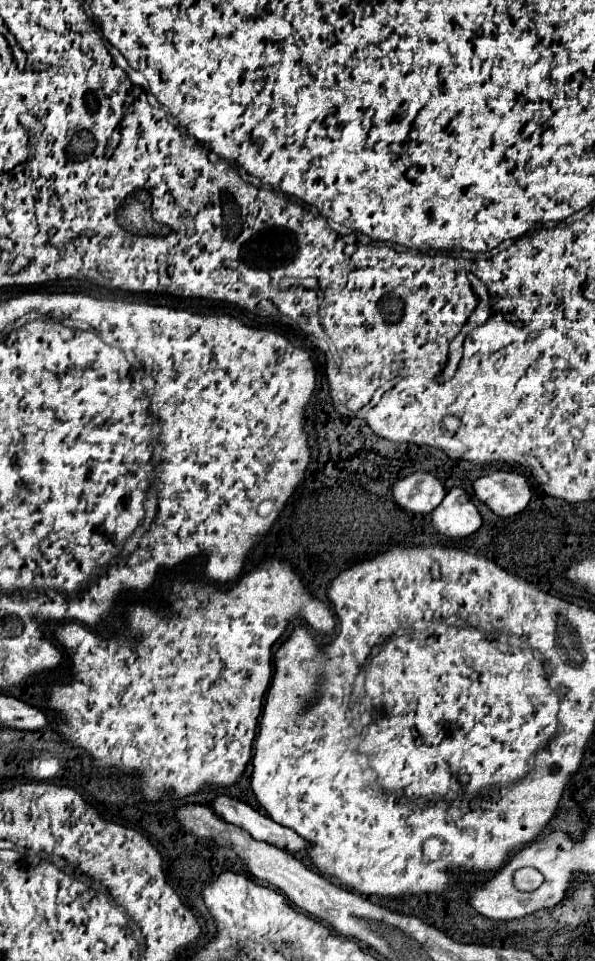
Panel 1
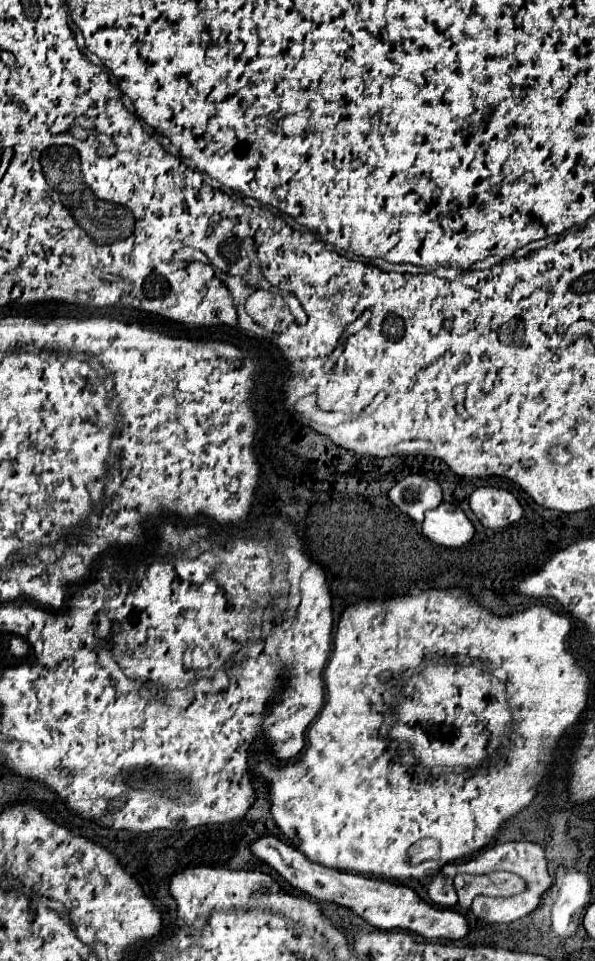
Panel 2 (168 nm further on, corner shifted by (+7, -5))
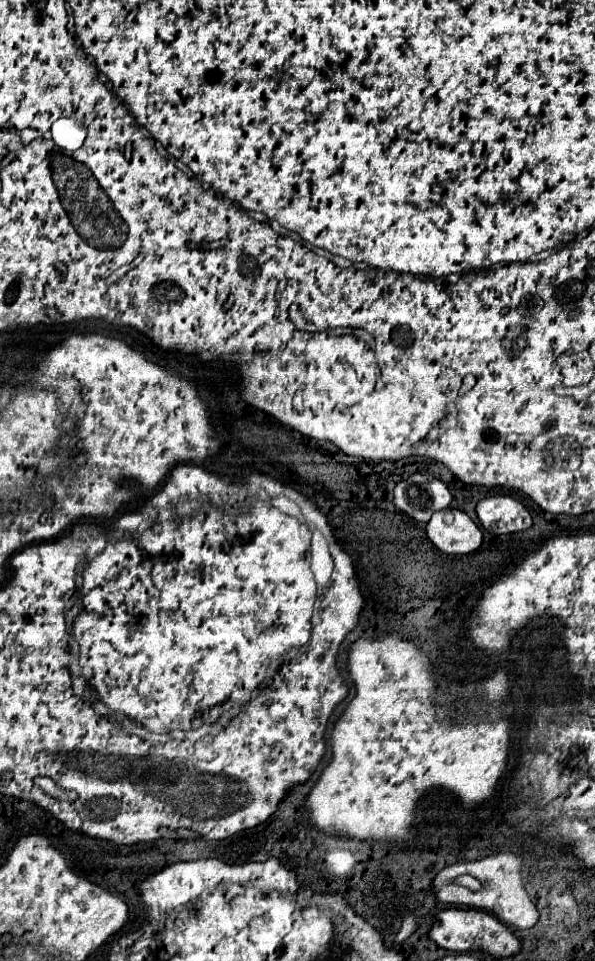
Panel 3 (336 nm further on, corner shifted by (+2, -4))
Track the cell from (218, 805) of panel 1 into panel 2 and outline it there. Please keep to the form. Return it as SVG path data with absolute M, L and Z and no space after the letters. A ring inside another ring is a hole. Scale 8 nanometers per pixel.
M274 836L260 838L252 844L252 852L268 862L274 870L278 870L296 890L320 900L320 902L334 902L338 906L350 908L358 916L362 916L370 926L380 928L380 930L408 930L424 940L462 940L468 932L468 920L456 912L456 910L440 910L424 902L412 888L388 882L388 880L374 880L366 878L362 874L352 874L352 872L340 872L326 868L318 862L308 860L300 850L294 846L284 844L282 840Z

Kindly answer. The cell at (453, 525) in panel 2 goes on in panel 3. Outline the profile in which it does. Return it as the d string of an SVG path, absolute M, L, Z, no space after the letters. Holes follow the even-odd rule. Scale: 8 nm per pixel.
M459 509L437 511L427 523L427 539L447 555L467 555L481 547L479 525Z

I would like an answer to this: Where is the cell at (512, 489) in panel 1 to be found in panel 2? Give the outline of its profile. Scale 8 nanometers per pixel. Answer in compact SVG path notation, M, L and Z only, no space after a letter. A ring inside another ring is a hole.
M476 488L470 498L470 510L486 528L506 528L522 518L520 502L502 488Z

